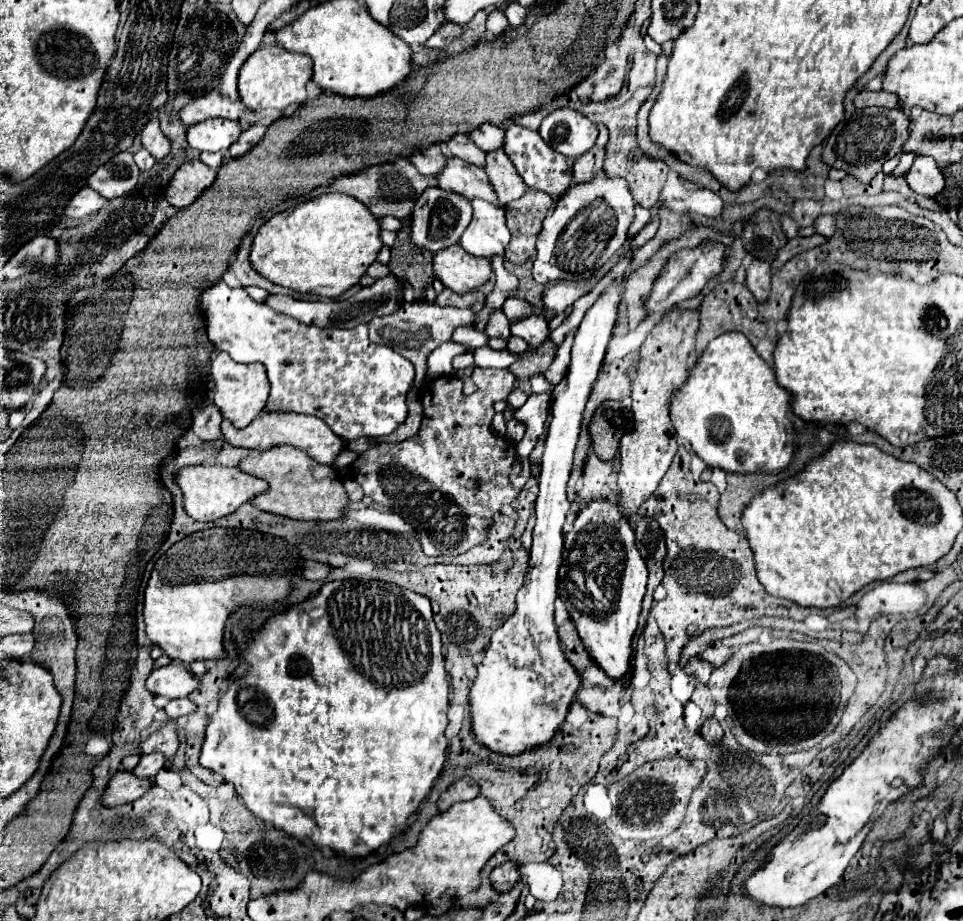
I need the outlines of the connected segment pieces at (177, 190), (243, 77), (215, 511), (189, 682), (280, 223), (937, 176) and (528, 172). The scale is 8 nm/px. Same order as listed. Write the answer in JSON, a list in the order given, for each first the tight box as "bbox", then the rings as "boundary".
[{"bbox":[166,161,216,209],"boundary":[[[188,161],[176,171],[172,183],[166,191],[166,201],[178,209],[188,207],[194,199],[200,197],[216,179],[216,171],[204,165],[202,161]]]},{"bbox":[238,45,312,111],"boundary":[[[262,45],[240,69],[238,93],[250,111],[276,109],[286,111],[292,105],[306,103],[306,83],[312,79],[312,59],[308,55],[286,51],[280,45]]]},{"bbox":[176,465,268,521],"boundary":[[[196,465],[186,467],[178,473],[176,483],[180,485],[184,493],[184,509],[186,513],[196,521],[216,521],[232,511],[238,509],[238,505],[248,503],[260,493],[268,491],[268,483],[240,471],[238,467],[222,467],[222,465]]]},{"bbox":[146,663,200,699],"boundary":[[[170,663],[166,667],[158,667],[150,673],[146,681],[148,691],[154,695],[164,695],[168,699],[188,697],[200,687],[200,679],[194,677],[190,667],[182,663]]]},{"bbox":[250,193,380,299],"boundary":[[[328,193],[268,219],[254,237],[250,263],[276,285],[334,299],[362,279],[380,249],[380,223],[368,207],[348,195]]]},{"bbox":[906,157,944,197],"boundary":[[[916,157],[906,175],[906,181],[914,193],[924,197],[936,197],[944,189],[944,175],[936,161],[928,157]]]},{"bbox":[504,125,572,199],"boundary":[[[510,125],[506,129],[506,137],[504,137],[504,151],[506,155],[510,157],[510,161],[514,163],[516,171],[520,173],[520,177],[524,179],[524,183],[534,189],[534,191],[544,191],[548,195],[552,195],[554,199],[558,199],[560,195],[564,195],[564,191],[570,187],[570,175],[572,175],[572,169],[570,169],[570,163],[556,155],[538,135],[538,131],[528,131],[524,127],[516,127],[516,125]]]}]

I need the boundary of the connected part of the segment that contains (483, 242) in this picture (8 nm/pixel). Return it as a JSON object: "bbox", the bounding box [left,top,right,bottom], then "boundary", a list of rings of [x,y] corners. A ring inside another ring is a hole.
{"bbox":[460,201,510,257],"boundary":[[[472,201],[472,207],[472,223],[460,237],[460,247],[474,257],[504,257],[504,249],[510,243],[510,231],[506,227],[504,209],[492,207],[484,201]]]}

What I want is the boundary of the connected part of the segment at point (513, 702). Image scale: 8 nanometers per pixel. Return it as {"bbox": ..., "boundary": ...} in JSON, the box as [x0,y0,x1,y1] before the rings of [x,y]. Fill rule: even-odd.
{"bbox":[470,281,622,755],"boundary":[[[622,281],[614,283],[606,289],[606,293],[586,311],[576,337],[572,345],[572,363],[566,373],[568,387],[564,393],[560,393],[552,401],[552,421],[546,435],[546,449],[542,455],[542,471],[540,471],[540,493],[536,499],[536,525],[534,525],[534,543],[530,551],[530,567],[526,571],[526,579],[522,589],[516,595],[516,611],[514,615],[492,635],[492,641],[484,653],[482,663],[478,665],[478,677],[470,687],[470,707],[472,707],[472,729],[476,739],[486,745],[490,751],[504,753],[504,755],[520,755],[532,747],[540,747],[552,741],[556,731],[562,727],[570,705],[580,689],[580,675],[576,667],[566,659],[562,643],[556,635],[556,623],[554,623],[554,599],[556,599],[556,585],[558,585],[558,569],[562,565],[562,525],[566,521],[568,513],[568,499],[566,499],[566,481],[572,469],[572,455],[580,433],[580,421],[582,411],[586,405],[586,399],[592,391],[592,385],[598,377],[608,341],[612,337],[612,327],[618,313],[618,303],[622,295]]]}

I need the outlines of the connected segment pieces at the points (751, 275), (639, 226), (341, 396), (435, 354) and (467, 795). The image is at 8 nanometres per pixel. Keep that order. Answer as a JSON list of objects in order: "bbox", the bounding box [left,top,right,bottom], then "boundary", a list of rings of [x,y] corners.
[{"bbox":[746,259,772,303],"boundary":[[[754,259],[746,273],[748,273],[748,277],[746,277],[748,291],[756,297],[758,303],[766,303],[768,295],[770,295],[770,279],[772,279],[770,263]]]},{"bbox":[628,207,650,239],"boundary":[[[636,207],[636,219],[634,219],[634,225],[630,227],[628,237],[634,239],[648,223],[650,223],[650,211],[648,209],[642,209],[642,207]]]},{"bbox":[200,281,414,441],"boundary":[[[224,281],[216,283],[200,297],[200,309],[206,317],[208,337],[218,351],[228,353],[238,363],[262,363],[266,367],[270,381],[266,411],[320,417],[338,437],[346,441],[354,441],[358,437],[384,437],[406,421],[406,395],[412,389],[414,365],[412,361],[396,355],[390,347],[374,345],[368,339],[366,325],[358,325],[354,329],[304,325],[264,303],[256,303],[242,287],[232,289]]]},{"bbox":[425,341,468,380],"boundary":[[[454,341],[442,343],[428,355],[428,369],[425,378],[427,380],[436,379],[452,373],[452,359],[466,351],[468,351],[468,347],[462,343],[454,343]]]},{"bbox":[438,777,480,811],"boundary":[[[464,777],[464,779],[458,779],[456,783],[452,783],[440,797],[438,801],[438,809],[440,811],[448,811],[452,807],[452,803],[462,803],[462,801],[470,801],[474,797],[480,795],[480,787],[474,779],[470,777]]]}]

